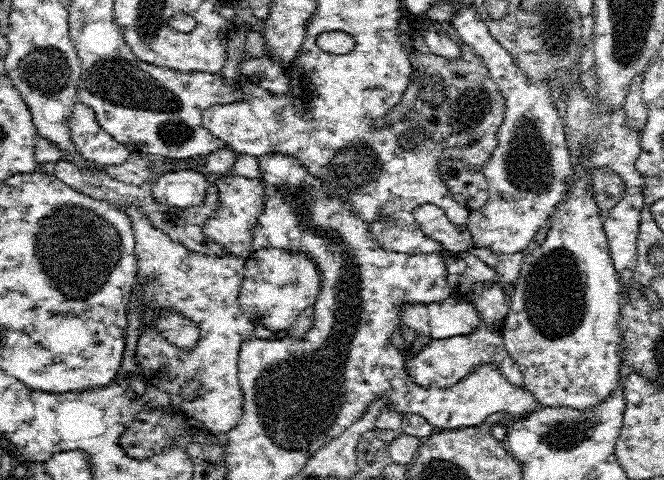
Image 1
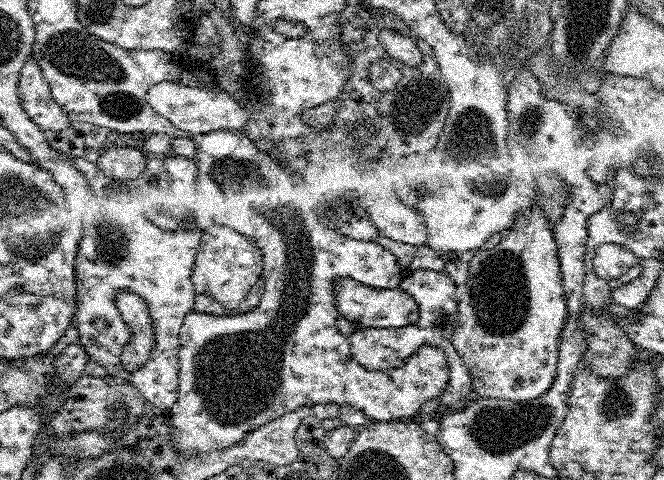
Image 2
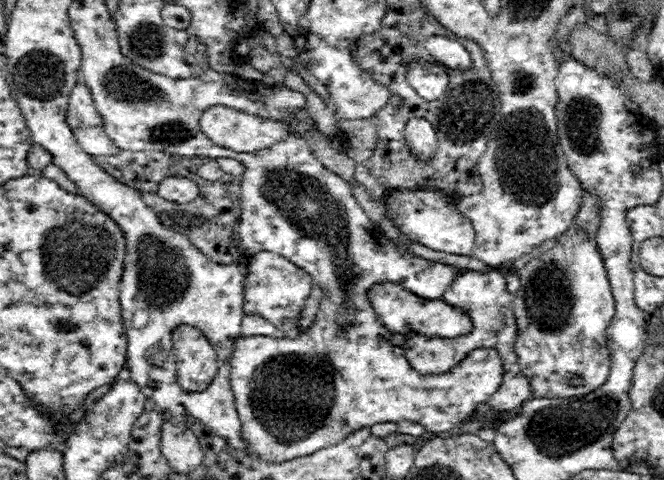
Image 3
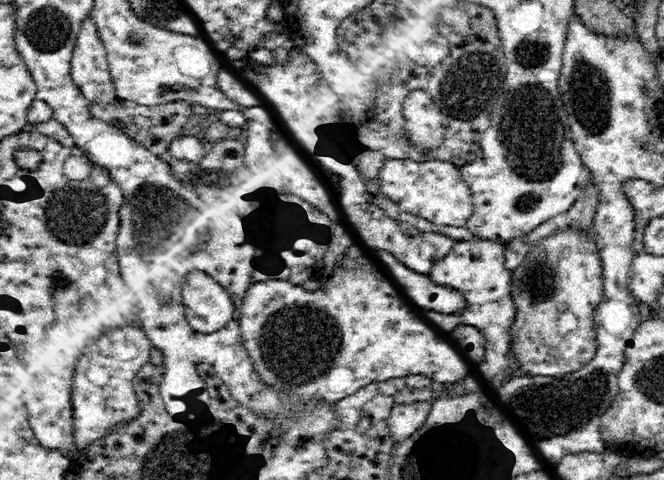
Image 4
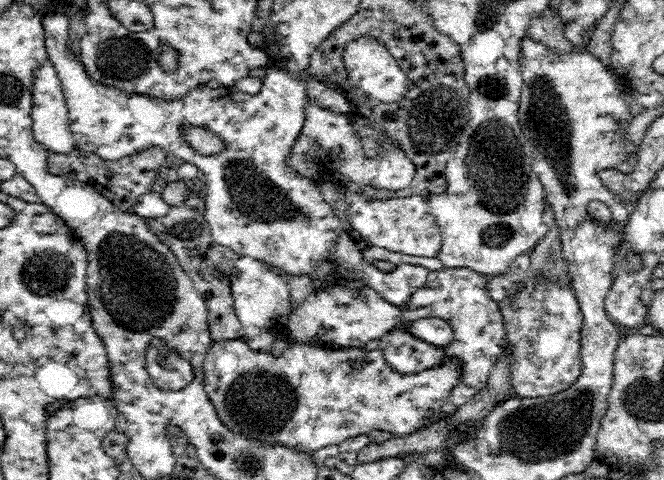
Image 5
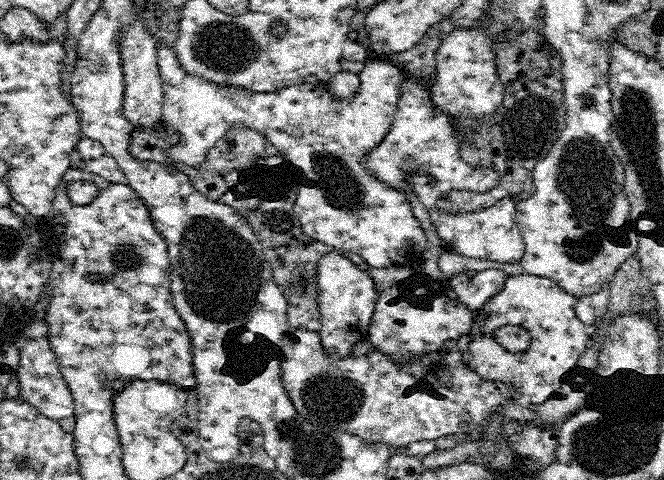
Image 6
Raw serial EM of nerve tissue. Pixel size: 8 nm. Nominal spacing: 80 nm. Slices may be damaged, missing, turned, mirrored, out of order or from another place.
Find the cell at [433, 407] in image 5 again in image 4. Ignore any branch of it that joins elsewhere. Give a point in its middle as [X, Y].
[359, 329]

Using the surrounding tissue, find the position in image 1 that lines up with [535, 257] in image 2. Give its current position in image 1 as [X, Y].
[583, 256]

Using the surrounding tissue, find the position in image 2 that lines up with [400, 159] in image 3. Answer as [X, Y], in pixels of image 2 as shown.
[344, 150]

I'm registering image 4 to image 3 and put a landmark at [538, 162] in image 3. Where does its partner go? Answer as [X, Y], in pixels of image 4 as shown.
[544, 134]

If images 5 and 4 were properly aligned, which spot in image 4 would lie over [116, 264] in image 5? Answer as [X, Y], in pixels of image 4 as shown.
[146, 211]

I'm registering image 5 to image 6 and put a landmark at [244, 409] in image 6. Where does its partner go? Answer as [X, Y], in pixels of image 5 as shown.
[171, 420]

